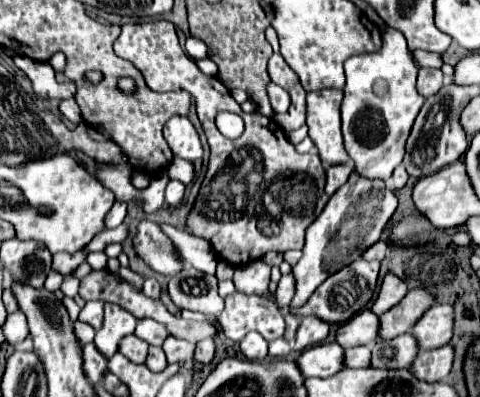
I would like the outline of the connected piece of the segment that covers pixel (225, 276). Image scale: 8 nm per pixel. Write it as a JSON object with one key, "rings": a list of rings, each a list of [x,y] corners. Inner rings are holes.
{"rings":[[[219,261],[216,267],[218,280],[231,280],[235,272],[235,266],[225,261]]]}

